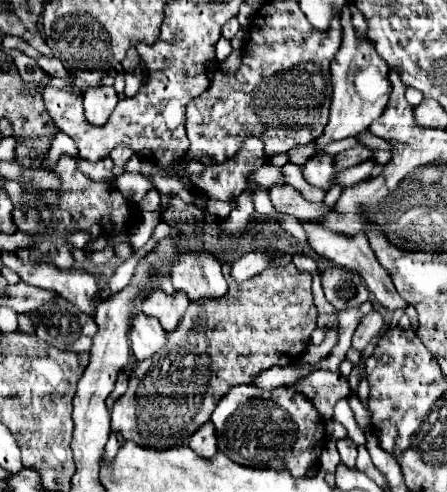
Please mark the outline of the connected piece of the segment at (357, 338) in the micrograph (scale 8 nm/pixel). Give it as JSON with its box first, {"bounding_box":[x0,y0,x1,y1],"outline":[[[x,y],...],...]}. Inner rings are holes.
{"bounding_box":[352,308,382,352],"outline":[[[374,308],[370,314],[366,314],[362,318],[362,322],[358,324],[356,332],[354,332],[354,338],[352,338],[352,346],[358,348],[360,352],[364,352],[364,348],[374,342],[378,336],[382,334],[382,328],[380,328],[380,312]]]}

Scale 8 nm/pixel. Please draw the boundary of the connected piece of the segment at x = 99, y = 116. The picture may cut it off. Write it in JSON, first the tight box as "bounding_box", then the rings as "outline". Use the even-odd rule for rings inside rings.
{"bounding_box":[84,86,118,126],"outline":[[[96,86],[96,88],[88,88],[84,92],[84,114],[86,120],[94,126],[102,126],[106,124],[106,120],[110,118],[110,112],[114,110],[118,102],[118,96],[114,92],[114,88],[104,88],[104,86]]]}

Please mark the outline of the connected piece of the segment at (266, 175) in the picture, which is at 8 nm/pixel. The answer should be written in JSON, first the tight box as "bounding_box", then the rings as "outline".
{"bounding_box":[248,166,284,188],"outline":[[[262,166],[262,168],[254,170],[254,172],[250,172],[248,182],[256,184],[258,188],[268,188],[272,184],[284,184],[282,172],[280,172],[278,166]]]}

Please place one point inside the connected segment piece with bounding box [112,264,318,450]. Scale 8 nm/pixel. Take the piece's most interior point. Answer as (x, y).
(267, 320)

